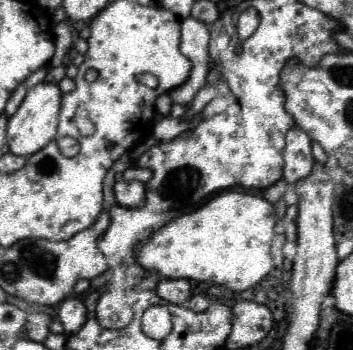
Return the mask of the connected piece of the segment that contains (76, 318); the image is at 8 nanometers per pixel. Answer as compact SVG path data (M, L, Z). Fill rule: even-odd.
M70 296L66 298L62 304L60 304L60 312L58 312L58 318L64 326L64 332L66 334L72 334L72 332L78 332L86 320L86 308L82 304L82 298L80 296Z

